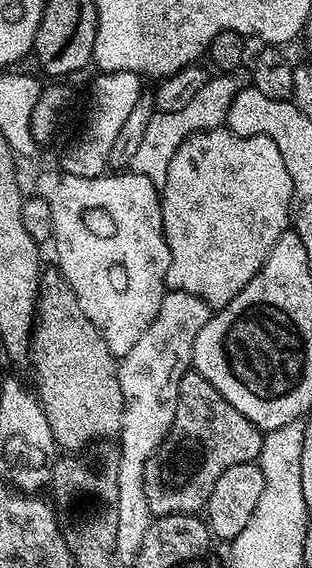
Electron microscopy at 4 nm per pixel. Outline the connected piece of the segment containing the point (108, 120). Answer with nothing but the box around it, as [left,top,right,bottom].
[59,71,143,177]

